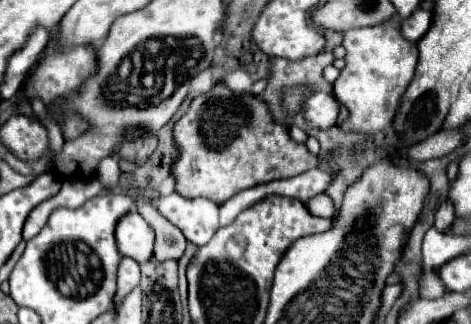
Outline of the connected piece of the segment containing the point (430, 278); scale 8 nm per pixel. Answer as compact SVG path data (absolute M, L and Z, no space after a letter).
M421 270L421 278L419 278L419 294L421 298L439 298L443 294L447 294L447 290L443 288L439 276L435 272L427 272Z

